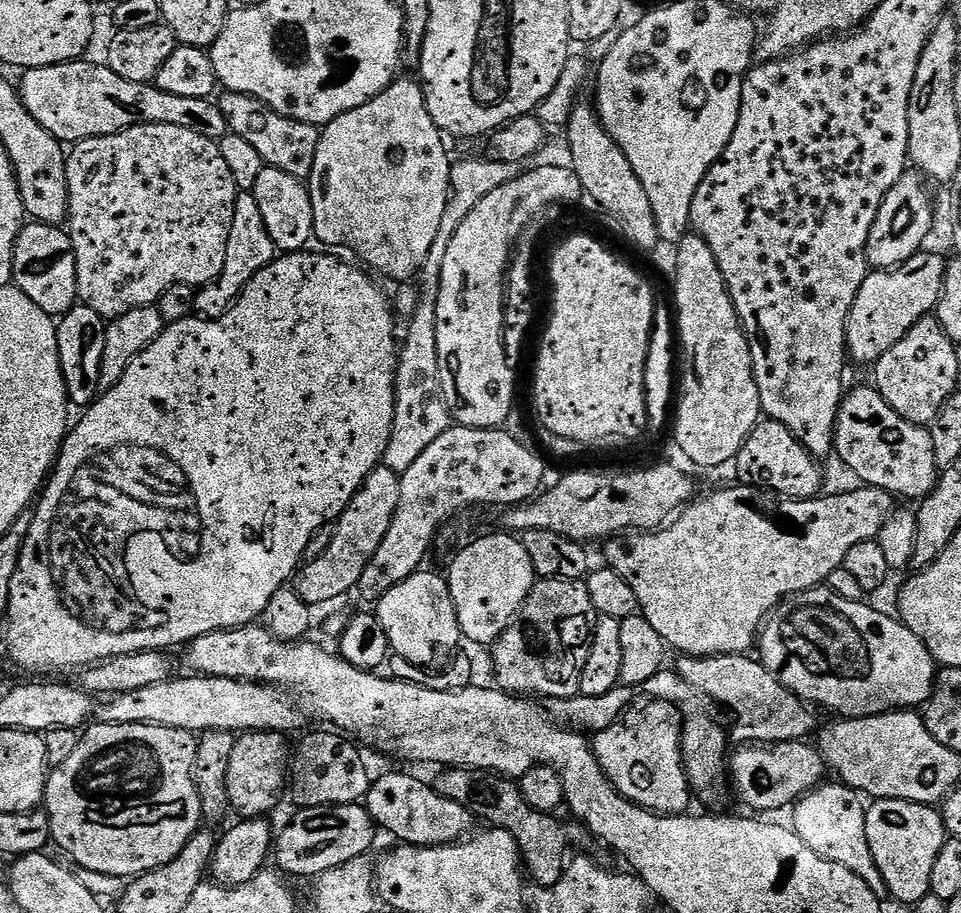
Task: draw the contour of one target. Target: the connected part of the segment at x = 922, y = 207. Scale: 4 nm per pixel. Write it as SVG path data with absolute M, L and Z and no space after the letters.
M906 174L890 190L890 194L886 194L866 242L869 269L899 268L927 245L924 243L932 232L932 196L928 193L927 186L929 187L919 175Z

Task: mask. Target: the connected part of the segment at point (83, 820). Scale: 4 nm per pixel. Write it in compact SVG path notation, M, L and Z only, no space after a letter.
M96 722L84 734L73 748L71 745L64 761L46 776L43 803L54 844L73 860L71 863L77 869L85 868L100 876L135 878L170 863L193 839L192 831L202 824L200 794L190 771L190 756L184 753L180 741L181 733L175 728L159 728L153 724Z

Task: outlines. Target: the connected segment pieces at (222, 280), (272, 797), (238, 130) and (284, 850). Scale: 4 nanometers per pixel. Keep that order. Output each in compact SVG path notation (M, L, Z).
M240 194L236 200L236 208L231 209L230 223L228 225L228 241L224 251L224 265L220 277L211 284L203 285L196 292L192 303L195 315L205 320L219 320L227 314L237 296L244 291L245 286L267 266L275 260L278 253L262 222L258 204L251 194Z
M250 732L243 733L237 737L236 744L232 747L227 766L227 798L229 807L240 811L239 814L244 818L263 817L276 802L276 794L281 790L283 784L286 784L286 752L284 756L285 740L279 733L272 732Z
M225 91L223 95L219 97L218 103L228 123L229 133L244 138L262 157L267 167L277 168L294 178L307 181L314 166L321 129L301 120L290 120L262 101L241 92Z
M337 804L329 809L327 808L301 808L295 813L297 816L289 822L284 828L284 833L279 833L278 844L280 840L280 849L275 849L274 860L281 868L281 873L289 872L292 876L308 876L315 878L320 876L326 870L342 866L350 862L356 856L364 856L367 848L372 844L372 828L374 821L368 815L367 807L355 804Z

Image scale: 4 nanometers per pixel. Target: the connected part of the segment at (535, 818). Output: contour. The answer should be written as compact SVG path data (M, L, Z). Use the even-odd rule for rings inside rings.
M445 767L436 776L434 787L436 793L450 802L458 802L476 812L493 828L506 830L514 838L525 861L532 860L536 868L543 866L547 860L552 860L568 844L568 836L564 828L555 819L555 815L547 812L536 812L520 797L517 785L511 779L501 778L471 768Z

